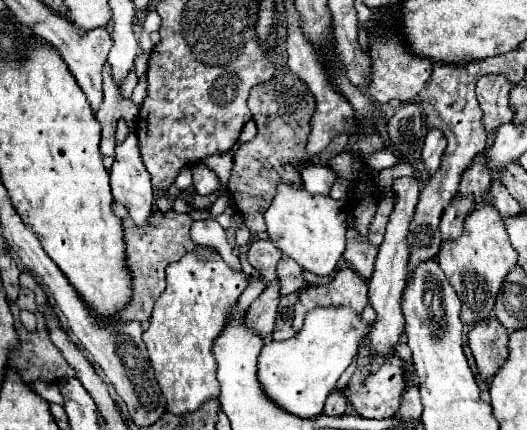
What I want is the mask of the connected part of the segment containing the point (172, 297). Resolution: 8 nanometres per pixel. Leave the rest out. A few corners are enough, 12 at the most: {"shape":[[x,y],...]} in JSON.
{"shape":[[166,267],[144,343],[170,413],[218,397],[212,343],[246,275]]}

